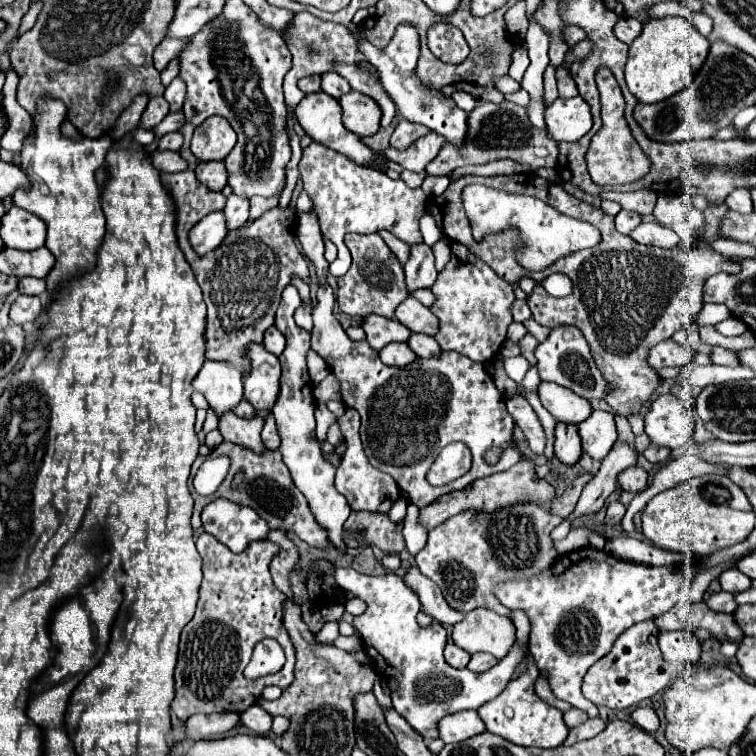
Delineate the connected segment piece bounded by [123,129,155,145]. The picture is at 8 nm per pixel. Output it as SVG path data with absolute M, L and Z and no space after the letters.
M137 129L137 131L133 131L133 133L131 133L131 137L129 137L129 133L127 133L123 139L137 139L141 145L151 145L151 143L153 143L153 139L155 139L155 135L153 135L153 131Z

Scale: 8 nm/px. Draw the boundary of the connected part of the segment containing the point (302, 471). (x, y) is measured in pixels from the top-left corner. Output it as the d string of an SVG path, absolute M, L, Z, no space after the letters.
M289 285L283 291L283 299L281 299L281 305L279 305L277 317L275 317L275 327L287 339L287 347L281 353L281 361L285 363L285 365L281 365L283 367L283 375L281 375L281 395L277 399L277 405L273 407L273 415L277 419L277 427L279 427L279 435L281 435L281 447L279 447L279 451L283 455L285 465L289 467L289 471L293 475L293 481L295 481L297 489L305 495L305 499L309 503L309 509L311 509L315 521L327 531L329 543L335 549L339 549L339 551L345 553L347 551L347 545L343 543L341 531L343 531L343 523L351 515L351 507L349 507L347 499L333 485L335 467L329 465L329 463L325 463L325 459L321 457L319 443L309 439L309 433L315 429L315 397L311 395L313 393L313 385L309 381L307 363L305 363L311 335L307 331L299 329L295 325L295 321L293 321L293 313L295 313L295 309L299 305L301 305L299 293L297 293L297 289L293 285Z

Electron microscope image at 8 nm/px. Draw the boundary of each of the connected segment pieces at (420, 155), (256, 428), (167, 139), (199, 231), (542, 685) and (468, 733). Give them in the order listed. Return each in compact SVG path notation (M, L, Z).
M427 133L421 139L417 139L409 149L405 151L397 151L393 147L387 149L387 157L389 161L399 163L403 169L409 171L423 171L427 167L427 163L431 163L433 157L437 157L437 153L441 151L445 139L437 133Z
M233 411L219 415L219 433L223 435L223 439L249 447L255 453L263 451L263 443L259 437L261 429L263 429L263 417L243 419L243 417L237 417Z
M179 131L163 135L159 141L159 149L169 149L169 151L179 151L181 145L183 145L183 135Z
M223 211L209 213L205 219L201 219L189 233L189 241L197 255L205 255L211 249L217 249L219 243L225 239L229 233Z
M539 677L539 679L535 681L535 693L537 693L537 697L539 697L541 701L549 703L551 707L559 707L561 711L571 709L571 705L569 705L569 703L565 703L565 701L561 701L561 699L557 699L557 697L551 693L551 689L549 689L549 685L547 685L547 681L545 681L543 677Z
M459 711L443 717L439 723L439 735L445 743L465 741L483 731L487 731L487 727L483 719L477 715L477 711Z

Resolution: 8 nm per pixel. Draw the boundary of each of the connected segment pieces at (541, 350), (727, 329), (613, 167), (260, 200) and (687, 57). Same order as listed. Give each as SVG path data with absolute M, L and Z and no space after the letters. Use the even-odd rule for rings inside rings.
M567 325L567 327L553 329L551 335L547 337L547 341L539 343L539 347L535 349L535 357L537 357L541 381L551 381L551 383L557 383L561 387L567 387L573 393L577 393L589 401L607 397L609 385L607 385L605 377L599 375L599 369L591 357L589 345L577 327Z
M729 317L721 323L715 325L715 329L721 333L721 335L729 335L729 337L735 337L735 335L743 335L747 331L747 325L743 325L743 321L739 321L737 317Z
M605 67L599 69L597 73L597 89L601 95L601 119L603 119L603 127L599 129L599 133L593 137L591 147L587 151L587 171L591 175L591 179L597 185L619 185L619 183L633 183L637 179L641 179L645 173L649 173L649 159L645 157L645 153L641 151L641 147L637 145L637 141L633 139L627 121L623 117L623 109L625 109L625 101L621 95L621 89L613 77L613 73Z
M279 195L273 197L251 197L251 219L257 219L261 213L279 205Z
M683 17L653 19L629 47L625 83L639 103L659 103L691 83L709 53L709 41Z

